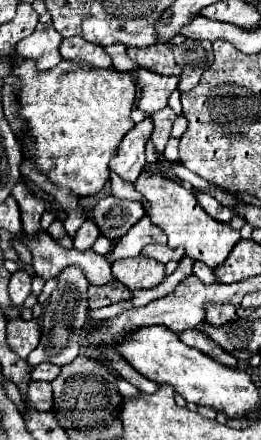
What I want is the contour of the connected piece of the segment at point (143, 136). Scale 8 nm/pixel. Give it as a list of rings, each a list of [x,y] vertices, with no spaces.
[[[149,119],[137,123],[135,129],[121,141],[121,149],[111,161],[111,171],[129,183],[135,183],[145,165],[145,141],[151,137],[151,133],[153,123]]]

